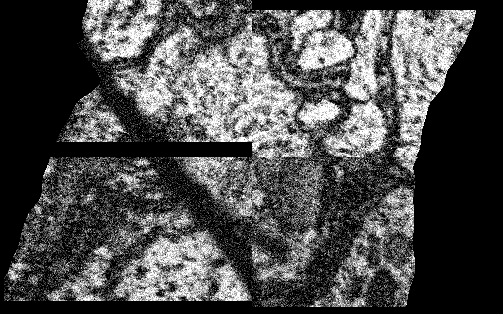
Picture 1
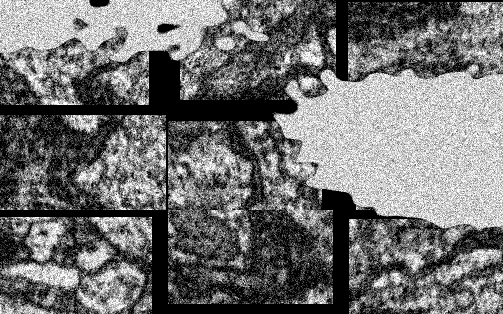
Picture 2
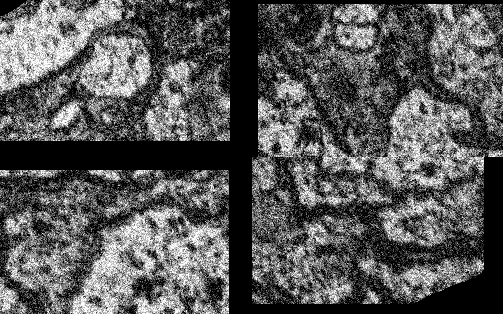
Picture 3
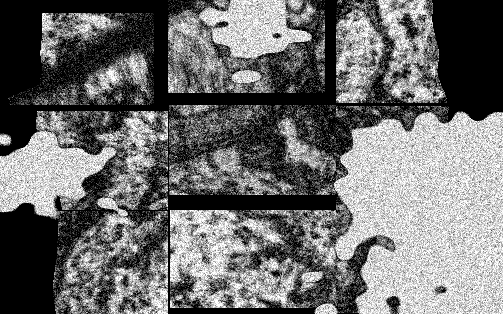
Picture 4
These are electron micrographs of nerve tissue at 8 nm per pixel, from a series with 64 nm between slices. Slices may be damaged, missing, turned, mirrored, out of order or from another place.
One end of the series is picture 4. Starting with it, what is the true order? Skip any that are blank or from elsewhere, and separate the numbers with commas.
4, 3, 2, 1

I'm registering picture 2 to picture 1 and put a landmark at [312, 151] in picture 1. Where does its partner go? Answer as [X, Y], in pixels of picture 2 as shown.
[136, 258]

